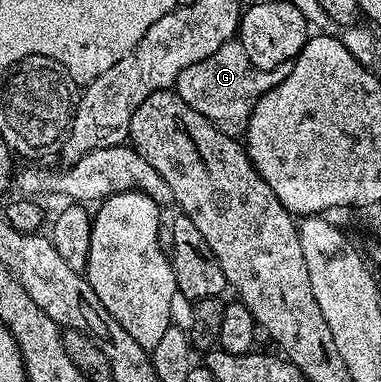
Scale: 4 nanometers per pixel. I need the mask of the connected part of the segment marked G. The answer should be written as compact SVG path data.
M239 39L230 40L214 51L209 58L202 59L201 62L194 63L193 66L186 67L174 84L174 91L198 115L202 115L218 131L226 135L239 138L248 127L248 120L254 111L256 101L266 91L270 91L286 75L290 75L292 62L278 63L278 67L273 69L259 69L250 63L246 51L242 47Z

